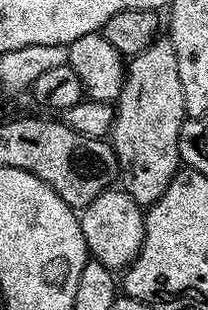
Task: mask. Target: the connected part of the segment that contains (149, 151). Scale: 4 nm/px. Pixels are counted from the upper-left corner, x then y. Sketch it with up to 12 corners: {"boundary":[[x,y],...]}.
{"boundary":[[134,55],[114,102],[119,184],[142,207],[180,172],[178,55]]}

